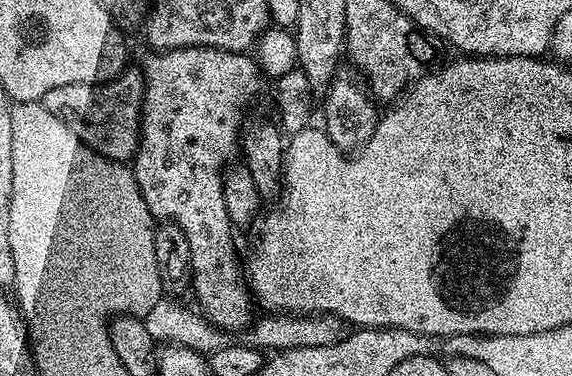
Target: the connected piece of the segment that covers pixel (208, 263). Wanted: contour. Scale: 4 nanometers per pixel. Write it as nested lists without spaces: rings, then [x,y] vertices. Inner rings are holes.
[[[185,46],[147,55],[140,63],[144,96],[142,132],[138,136],[138,151],[132,159],[134,179],[155,220],[175,222],[188,238],[190,276],[197,309],[223,332],[245,331],[252,322],[252,295],[244,277],[243,263],[238,263],[238,250],[234,247],[236,230],[230,224],[228,208],[224,204],[222,176],[224,167],[233,159],[230,157],[239,153],[240,131],[244,126],[242,113],[258,94],[259,65],[249,53],[207,46]]]

